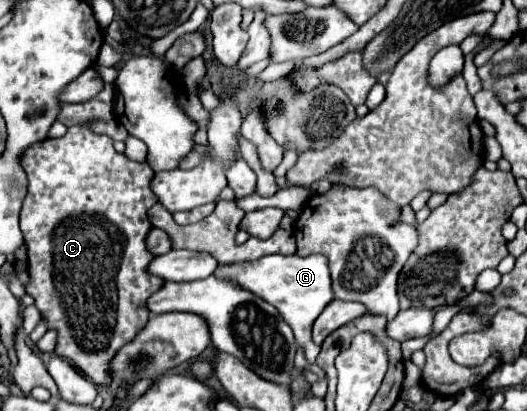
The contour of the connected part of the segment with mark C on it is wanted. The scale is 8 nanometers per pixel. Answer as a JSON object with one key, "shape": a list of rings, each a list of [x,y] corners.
{"shape":[[[68,127],[66,135],[62,135],[58,139],[44,139],[40,143],[34,143],[26,151],[26,159],[22,157],[22,167],[26,169],[26,175],[28,175],[28,195],[26,195],[22,211],[20,211],[20,229],[22,229],[26,245],[28,245],[28,275],[30,275],[30,281],[24,285],[24,289],[34,299],[40,313],[46,315],[48,327],[58,331],[56,355],[70,361],[76,369],[80,369],[94,383],[108,385],[110,383],[110,375],[108,375],[110,357],[114,357],[114,353],[126,341],[132,341],[134,333],[138,333],[138,329],[142,329],[142,325],[148,321],[150,313],[146,313],[146,307],[144,307],[146,297],[150,297],[150,293],[158,291],[160,285],[164,283],[160,277],[146,273],[146,265],[154,259],[154,255],[150,255],[144,245],[146,233],[150,231],[150,221],[146,217],[146,211],[158,201],[158,199],[154,199],[154,195],[150,191],[150,181],[154,177],[154,171],[146,163],[138,163],[138,161],[128,159],[124,153],[116,153],[116,149],[112,147],[112,139],[108,135],[96,135],[96,133],[88,131],[88,127]]]}

